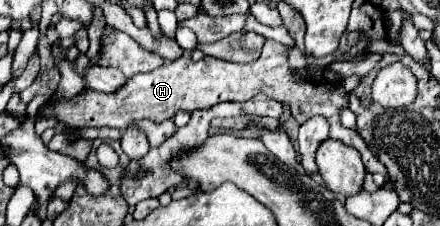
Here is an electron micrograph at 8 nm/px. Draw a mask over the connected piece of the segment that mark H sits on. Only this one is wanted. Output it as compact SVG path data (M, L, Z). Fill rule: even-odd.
M267 40L263 46L263 52L259 60L251 64L235 64L227 60L219 60L213 56L205 56L199 62L193 62L189 56L181 56L169 64L163 64L157 70L141 72L131 76L119 92L111 94L99 94L95 90L79 92L73 98L49 98L43 102L43 106L37 110L37 118L55 118L61 126L71 128L83 128L83 126L109 126L125 130L131 120L149 118L155 122L173 118L177 110L195 110L195 108L211 108L219 102L235 100L245 102L253 98L255 94L267 94L279 102L287 102L291 106L291 112L299 124L303 124L307 118L315 114L323 114L331 124L331 138L343 142L347 146L353 146L362 155L365 168L373 173L381 173L385 177L385 186L390 185L390 177L386 167L375 158L370 148L362 137L353 130L341 126L339 122L339 108L347 106L347 94L341 92L335 84L321 82L321 80L303 80L297 82L289 76L289 64L287 64L287 48L275 40Z

